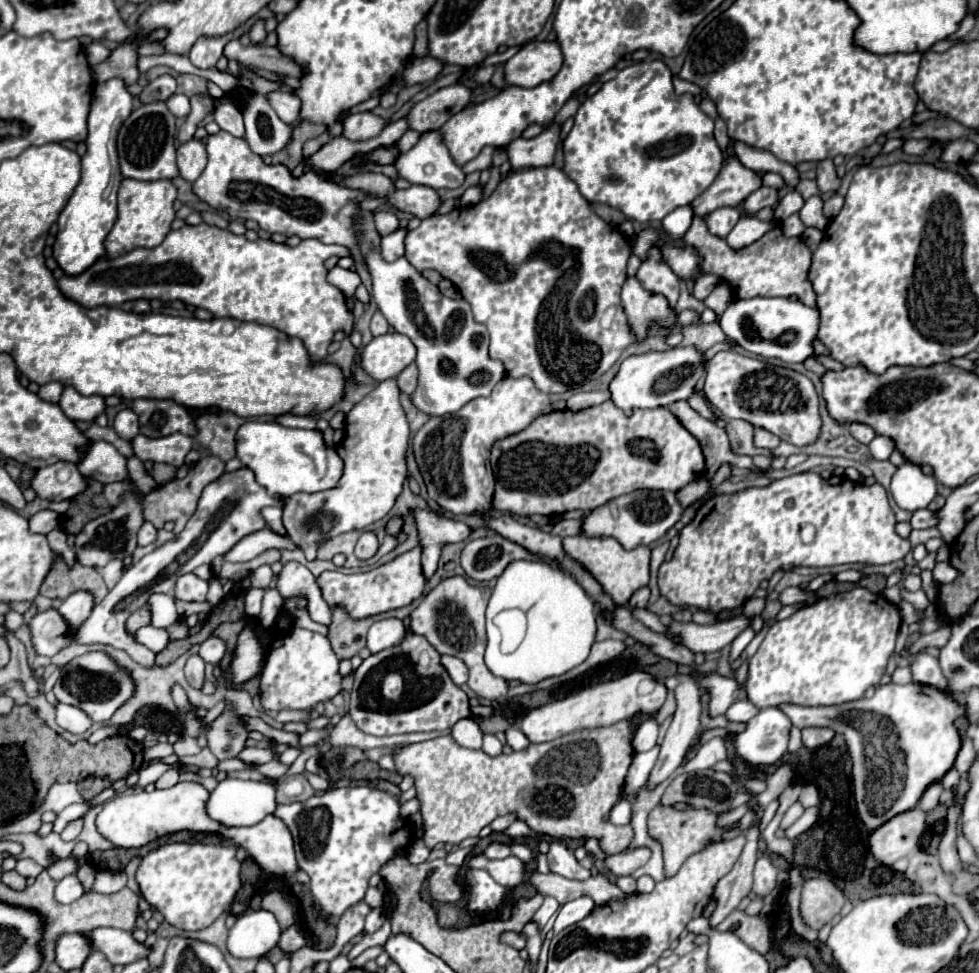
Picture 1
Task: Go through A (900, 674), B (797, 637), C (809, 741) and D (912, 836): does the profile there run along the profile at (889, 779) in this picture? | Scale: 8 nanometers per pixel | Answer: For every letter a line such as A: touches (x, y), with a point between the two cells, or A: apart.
A: touches (898, 683)
B: touches (820, 705)
C: touches (821, 727)
D: touches (893, 817)

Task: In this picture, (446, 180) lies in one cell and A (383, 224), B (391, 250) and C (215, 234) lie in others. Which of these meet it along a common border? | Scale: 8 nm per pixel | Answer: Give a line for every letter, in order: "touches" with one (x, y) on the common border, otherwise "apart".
A: apart
B: apart
C: apart

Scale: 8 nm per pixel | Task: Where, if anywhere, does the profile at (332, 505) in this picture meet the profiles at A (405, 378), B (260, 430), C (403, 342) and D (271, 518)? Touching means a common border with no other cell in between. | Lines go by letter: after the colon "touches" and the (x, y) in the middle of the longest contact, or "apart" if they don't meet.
A: touches (397, 384)
B: touches (324, 490)
C: touches (384, 379)
D: touches (282, 521)

